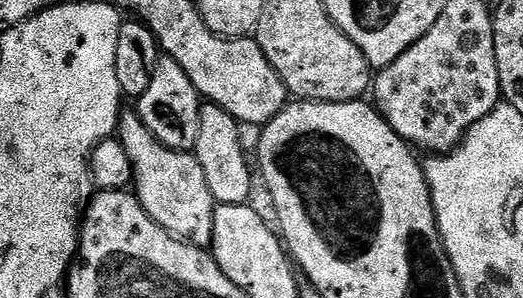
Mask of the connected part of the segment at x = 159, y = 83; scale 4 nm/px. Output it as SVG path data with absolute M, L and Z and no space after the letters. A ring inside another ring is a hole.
M161 57L153 69L153 77L149 81L149 89L138 96L137 114L139 120L165 145L174 151L194 152L197 141L197 129L201 125L201 96L193 81L185 77L185 69L177 65L177 61Z

